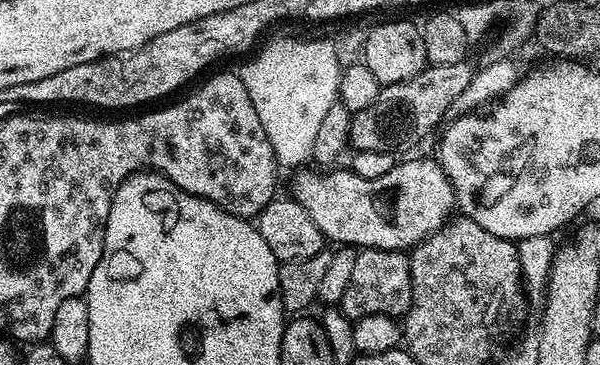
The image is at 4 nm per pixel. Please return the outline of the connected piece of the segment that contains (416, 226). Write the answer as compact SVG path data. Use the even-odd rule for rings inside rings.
M400 160L391 168L389 175L381 175L381 179L361 179L361 175L351 172L350 168L339 168L335 167L330 171L304 168L299 171L304 171L304 173L297 174L291 181L290 196L297 203L301 203L305 211L309 211L309 219L317 223L317 227L328 242L339 241L335 243L343 247L358 247L359 249L410 251L419 242L425 240L430 233L436 233L452 216L451 209L456 208L455 192L438 160Z

